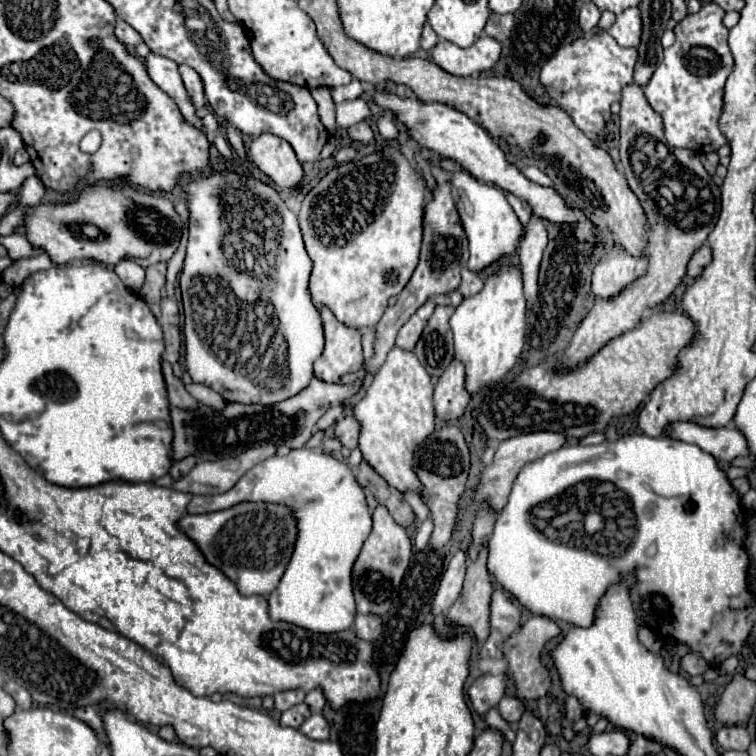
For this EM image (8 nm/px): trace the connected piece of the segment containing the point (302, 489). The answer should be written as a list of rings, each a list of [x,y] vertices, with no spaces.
[[[297,448],[287,456],[271,456],[255,464],[229,492],[193,496],[187,512],[217,512],[241,502],[277,502],[293,508],[293,516],[297,516],[297,544],[289,568],[285,568],[279,586],[269,594],[271,620],[283,620],[319,634],[349,630],[355,620],[351,568],[371,532],[365,494],[351,468],[321,450]]]

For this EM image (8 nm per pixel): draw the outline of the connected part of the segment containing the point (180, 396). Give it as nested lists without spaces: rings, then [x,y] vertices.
[[[163,360],[163,378],[165,378],[165,384],[167,384],[167,398],[169,398],[171,406],[185,408],[185,410],[197,408],[197,400],[185,390],[183,382],[179,378],[175,378],[171,364],[165,362],[165,360]]]

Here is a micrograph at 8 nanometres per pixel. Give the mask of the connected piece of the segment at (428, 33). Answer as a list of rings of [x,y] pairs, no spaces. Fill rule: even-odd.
[[[425,24],[423,26],[423,34],[421,34],[421,48],[429,52],[437,42],[439,42],[439,36],[433,32],[433,28],[429,24]]]

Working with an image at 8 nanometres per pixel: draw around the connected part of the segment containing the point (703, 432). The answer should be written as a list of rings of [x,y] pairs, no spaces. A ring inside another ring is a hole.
[[[671,422],[667,426],[669,438],[697,444],[703,452],[711,454],[715,460],[727,464],[737,456],[749,454],[745,436],[735,426],[707,428],[695,422]]]

